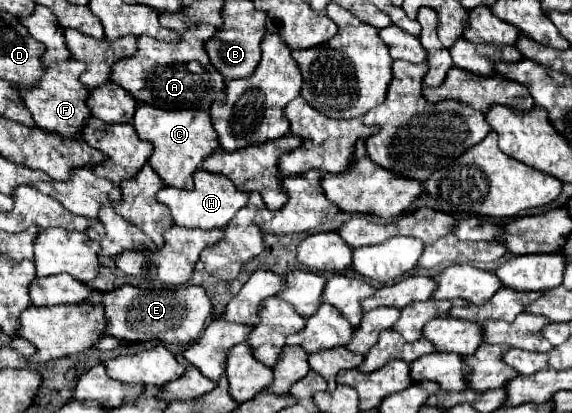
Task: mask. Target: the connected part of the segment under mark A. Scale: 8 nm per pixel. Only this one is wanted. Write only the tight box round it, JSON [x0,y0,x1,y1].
[112,24,226,110]

